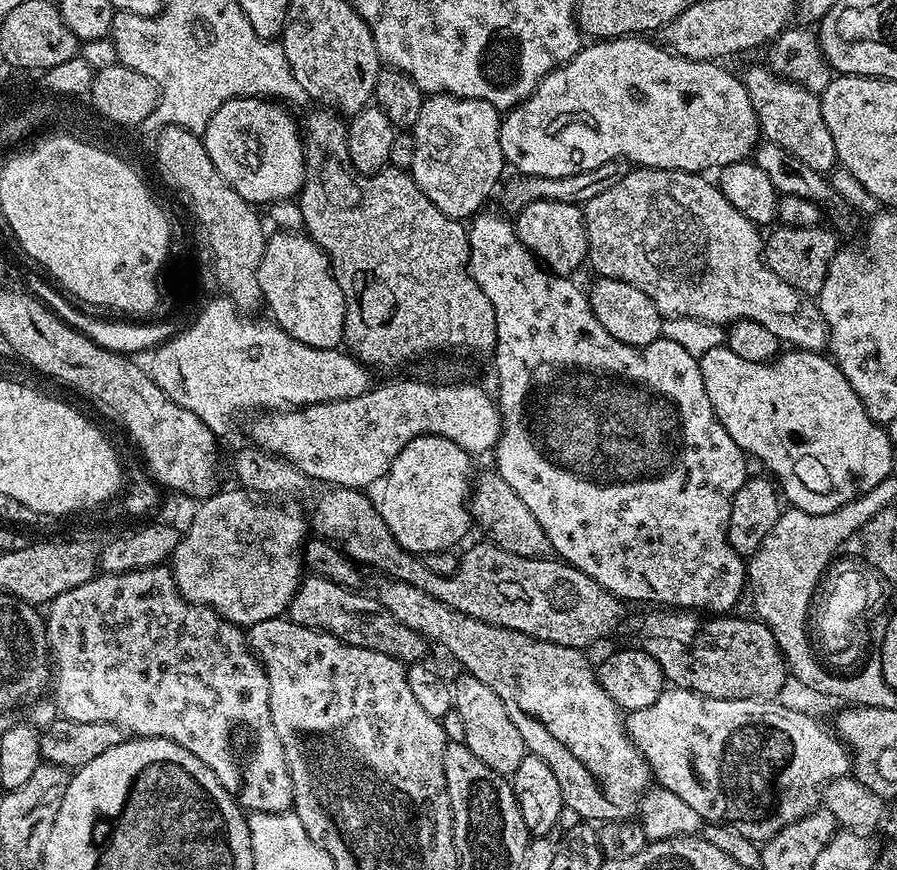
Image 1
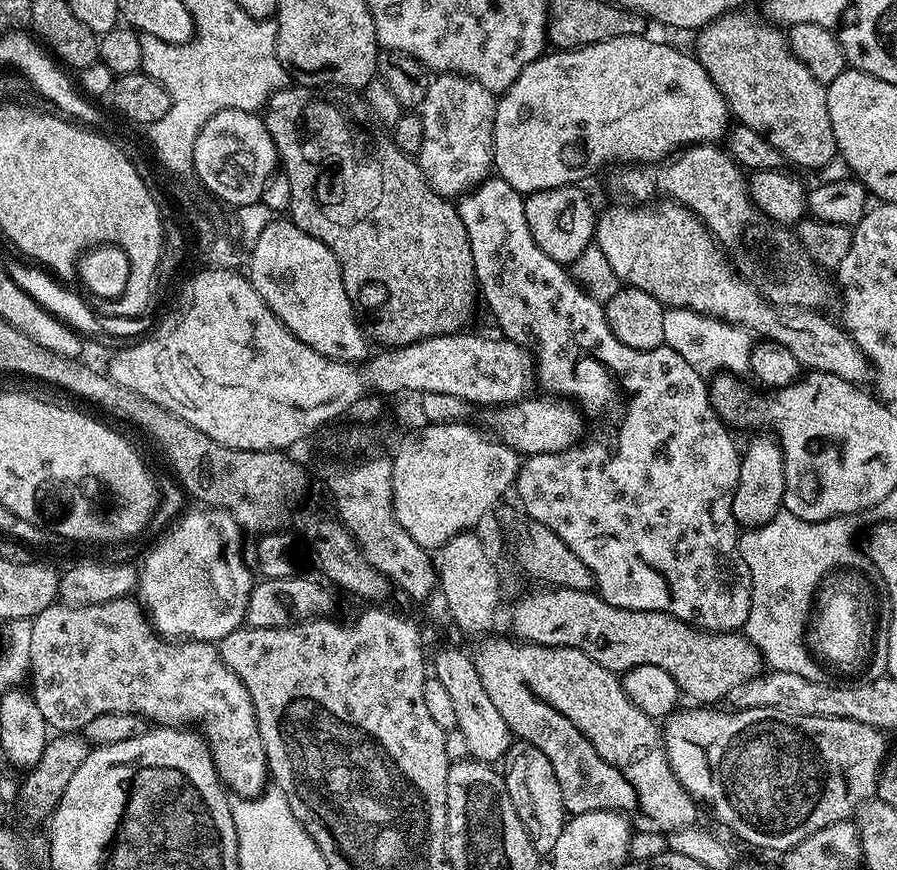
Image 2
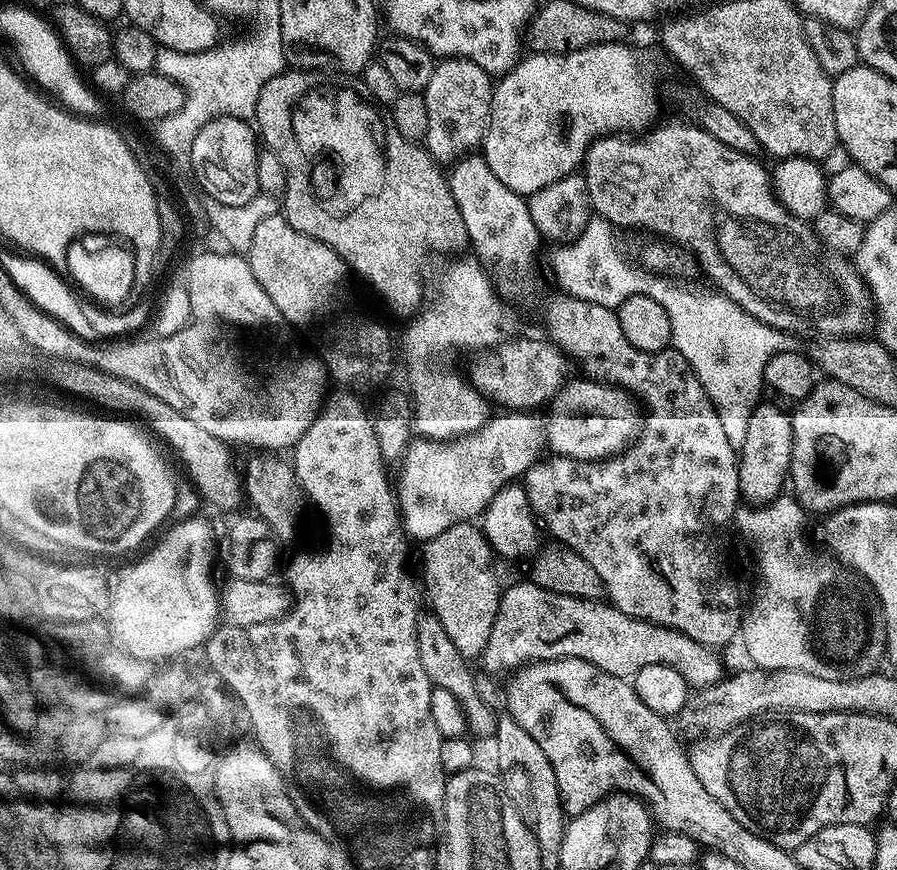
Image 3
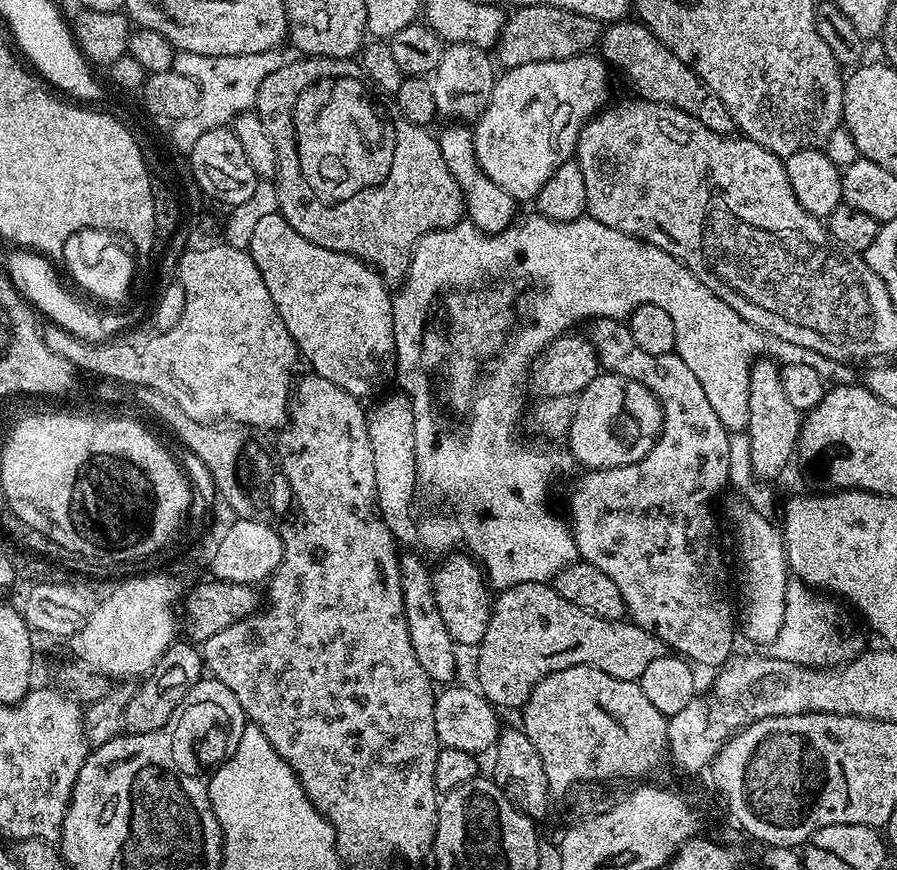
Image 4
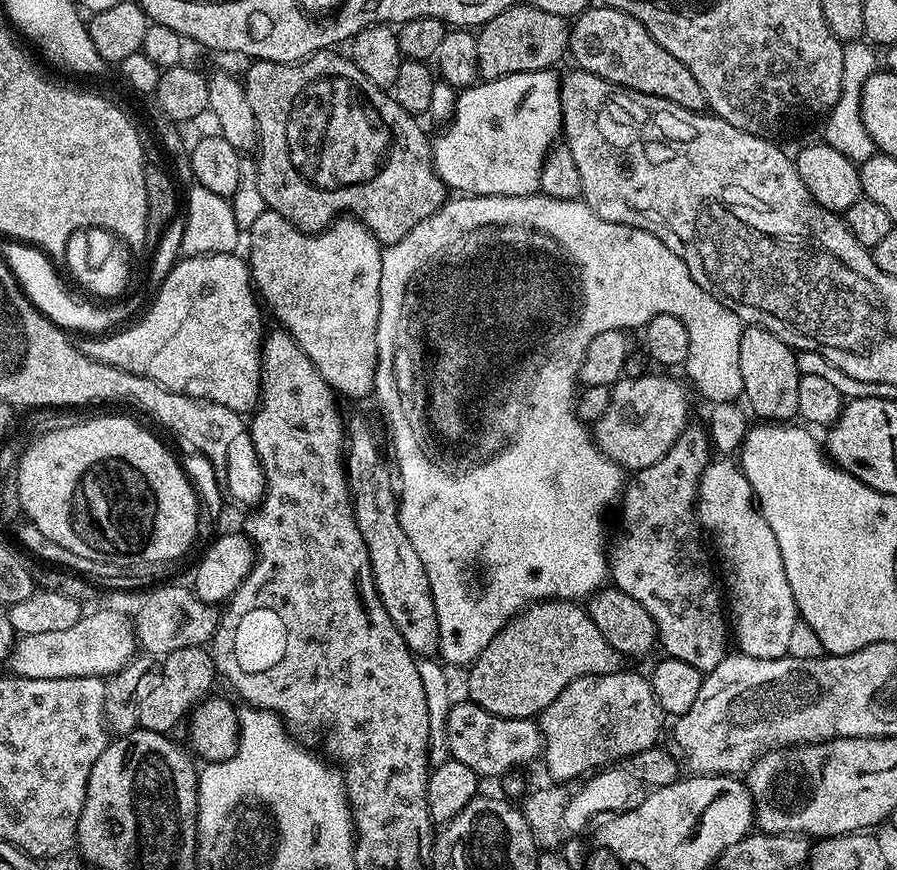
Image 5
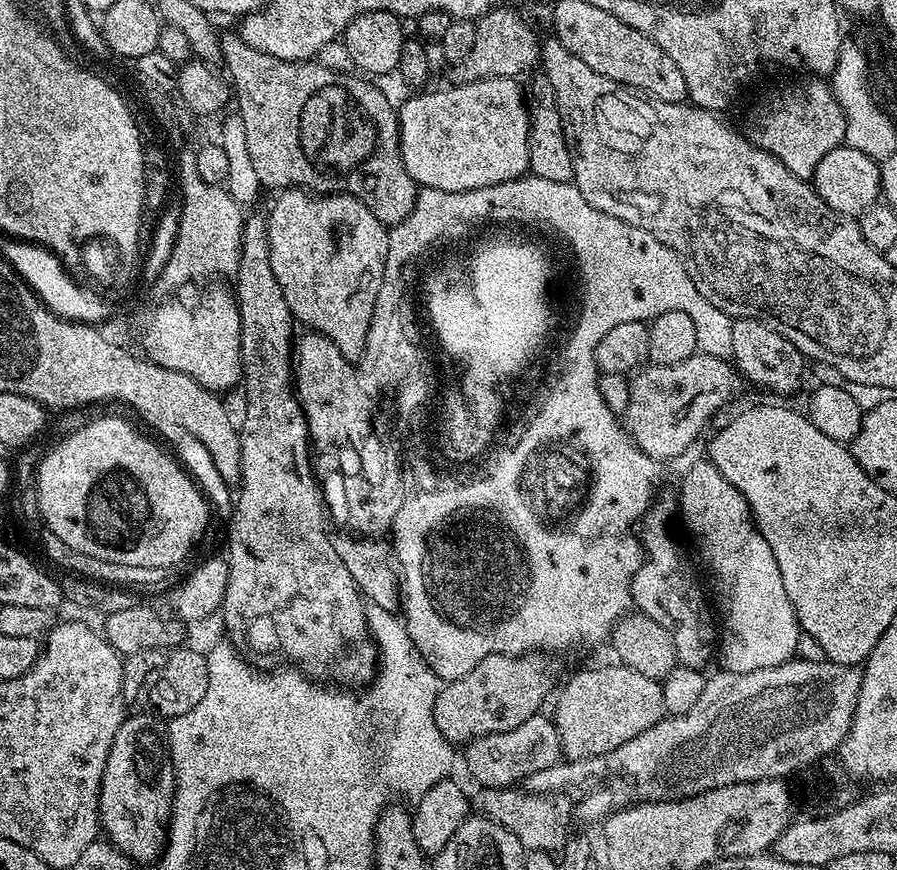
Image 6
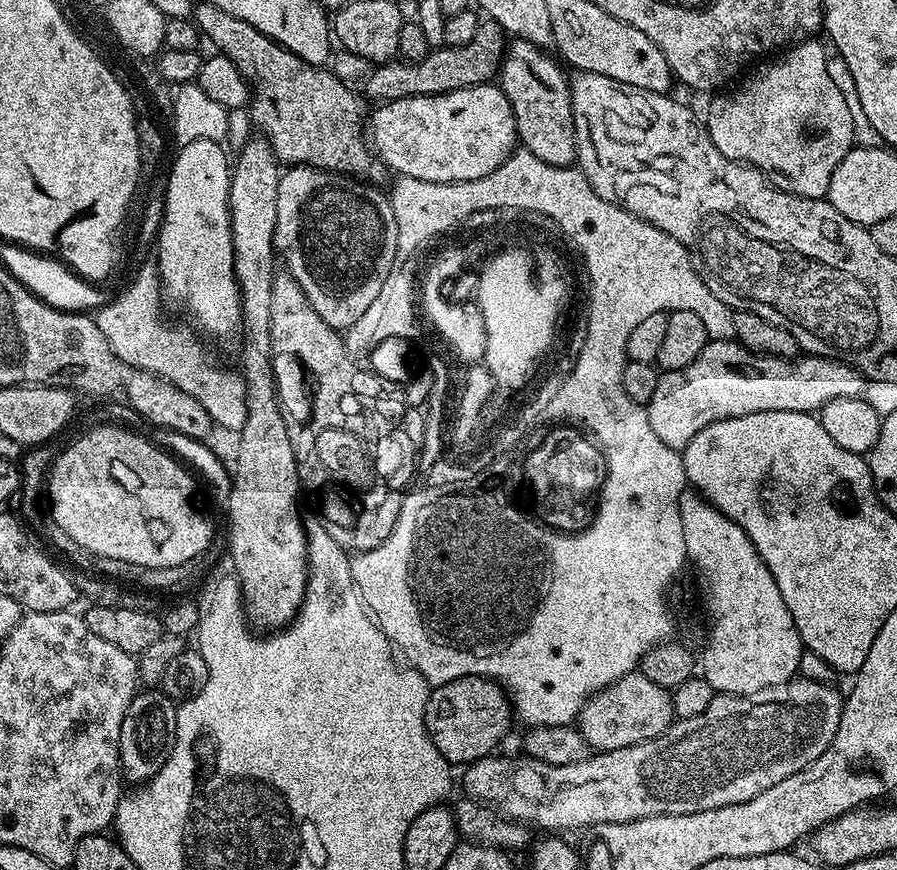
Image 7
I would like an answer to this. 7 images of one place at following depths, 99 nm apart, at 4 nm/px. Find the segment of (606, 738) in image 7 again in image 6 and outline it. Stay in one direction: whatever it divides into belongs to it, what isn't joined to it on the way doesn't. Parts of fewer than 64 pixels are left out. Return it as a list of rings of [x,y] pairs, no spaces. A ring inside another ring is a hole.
[[[584,668],[564,684],[556,700],[554,719],[560,735],[560,750],[568,760],[589,760],[618,750],[632,738],[653,728],[666,713],[659,680],[645,678],[638,670]]]

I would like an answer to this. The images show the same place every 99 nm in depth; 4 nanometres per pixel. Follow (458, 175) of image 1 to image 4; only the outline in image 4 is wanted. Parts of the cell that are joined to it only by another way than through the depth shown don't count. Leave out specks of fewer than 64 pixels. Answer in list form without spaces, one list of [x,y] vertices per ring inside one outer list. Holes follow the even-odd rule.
[[[448,44],[435,72],[430,76],[437,113],[441,117],[449,116],[447,119],[452,122],[475,121],[482,115],[492,97],[498,79],[495,67],[497,65],[493,57],[483,48],[473,44]]]

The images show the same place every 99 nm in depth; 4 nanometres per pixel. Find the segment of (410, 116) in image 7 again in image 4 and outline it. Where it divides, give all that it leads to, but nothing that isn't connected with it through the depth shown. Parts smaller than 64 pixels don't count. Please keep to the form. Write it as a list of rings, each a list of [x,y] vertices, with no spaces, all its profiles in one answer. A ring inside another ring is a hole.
[[[596,54],[530,62],[507,69],[497,79],[490,102],[474,124],[476,157],[484,173],[498,182],[498,186],[502,186],[502,190],[506,190],[506,194],[513,196],[517,202],[535,198],[542,186],[546,186],[554,170],[575,157],[580,131],[608,102],[608,72],[609,65]]]

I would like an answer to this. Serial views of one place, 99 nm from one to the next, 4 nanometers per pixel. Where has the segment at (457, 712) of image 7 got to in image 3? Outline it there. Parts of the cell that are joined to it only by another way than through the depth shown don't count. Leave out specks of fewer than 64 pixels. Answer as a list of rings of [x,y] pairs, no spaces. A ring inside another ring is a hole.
[[[525,582],[512,584],[500,593],[500,605],[493,629],[482,655],[488,672],[510,672],[541,660],[582,658],[614,678],[631,681],[638,670],[646,666],[670,666],[686,678],[693,689],[708,688],[714,682],[712,676],[713,651],[703,648],[672,628],[663,628],[645,620],[622,614],[611,603],[599,600],[570,598],[566,594],[554,594],[542,586]]]

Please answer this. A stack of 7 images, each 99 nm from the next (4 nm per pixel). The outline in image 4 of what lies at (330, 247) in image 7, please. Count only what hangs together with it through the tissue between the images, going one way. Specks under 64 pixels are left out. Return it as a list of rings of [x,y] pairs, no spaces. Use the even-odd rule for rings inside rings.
[[[279,211],[266,214],[266,218],[258,221],[254,229],[254,238],[250,238],[250,246],[246,249],[254,258],[254,266],[258,266],[258,274],[262,274],[262,282],[266,282],[266,290],[270,290],[270,298],[296,343],[297,353],[308,359],[313,373],[346,390],[357,398],[365,398],[375,388],[380,388],[394,372],[396,348],[394,338],[394,322],[392,321],[393,297],[389,285],[385,284],[380,273],[356,256],[345,252],[336,252],[332,248],[323,248],[298,234],[284,221]]]

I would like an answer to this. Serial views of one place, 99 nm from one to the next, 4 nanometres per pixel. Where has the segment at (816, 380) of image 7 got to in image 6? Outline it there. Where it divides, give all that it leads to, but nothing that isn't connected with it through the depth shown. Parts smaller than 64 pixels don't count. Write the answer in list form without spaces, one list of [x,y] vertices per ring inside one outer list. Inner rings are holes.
[[[697,354],[674,366],[652,364],[645,367],[630,380],[630,402],[622,413],[626,431],[650,458],[657,462],[672,460],[699,438],[708,419],[731,398],[736,380],[737,369],[727,359],[718,356]]]

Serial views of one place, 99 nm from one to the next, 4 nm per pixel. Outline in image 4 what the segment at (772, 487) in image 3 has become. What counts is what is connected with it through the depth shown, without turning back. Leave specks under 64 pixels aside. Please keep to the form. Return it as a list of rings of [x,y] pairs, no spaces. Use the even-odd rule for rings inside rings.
[[[760,358],[752,366],[750,374],[750,406],[748,407],[748,460],[752,463],[752,472],[760,480],[772,480],[775,476],[780,476],[784,472],[784,467],[788,463],[793,463],[794,457],[798,452],[800,443],[800,426],[802,414],[794,410],[794,406],[786,398],[780,377],[781,365],[772,358]]]

